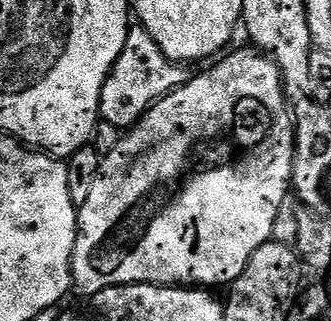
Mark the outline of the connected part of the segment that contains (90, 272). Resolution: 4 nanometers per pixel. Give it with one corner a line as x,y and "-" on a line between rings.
254,47
246,48
239,49
236,53
228,52
219,59
224,61
214,62
216,65
212,69
207,69
196,77
194,74
180,89
166,93
157,104
148,109
147,114
138,123
120,136
113,151
109,151
102,158
97,183
93,183
89,199
82,201
77,209
79,234
75,240
71,260
71,279
76,294
84,293
84,298
90,299
97,296
105,287
114,285
227,287
238,279
241,271
245,271
253,251
257,251
257,247
261,247
266,241
272,240
279,209
288,200
287,189
289,193
293,185
291,173
295,170
295,123
289,112
287,94
283,92
283,77
279,74
275,62

